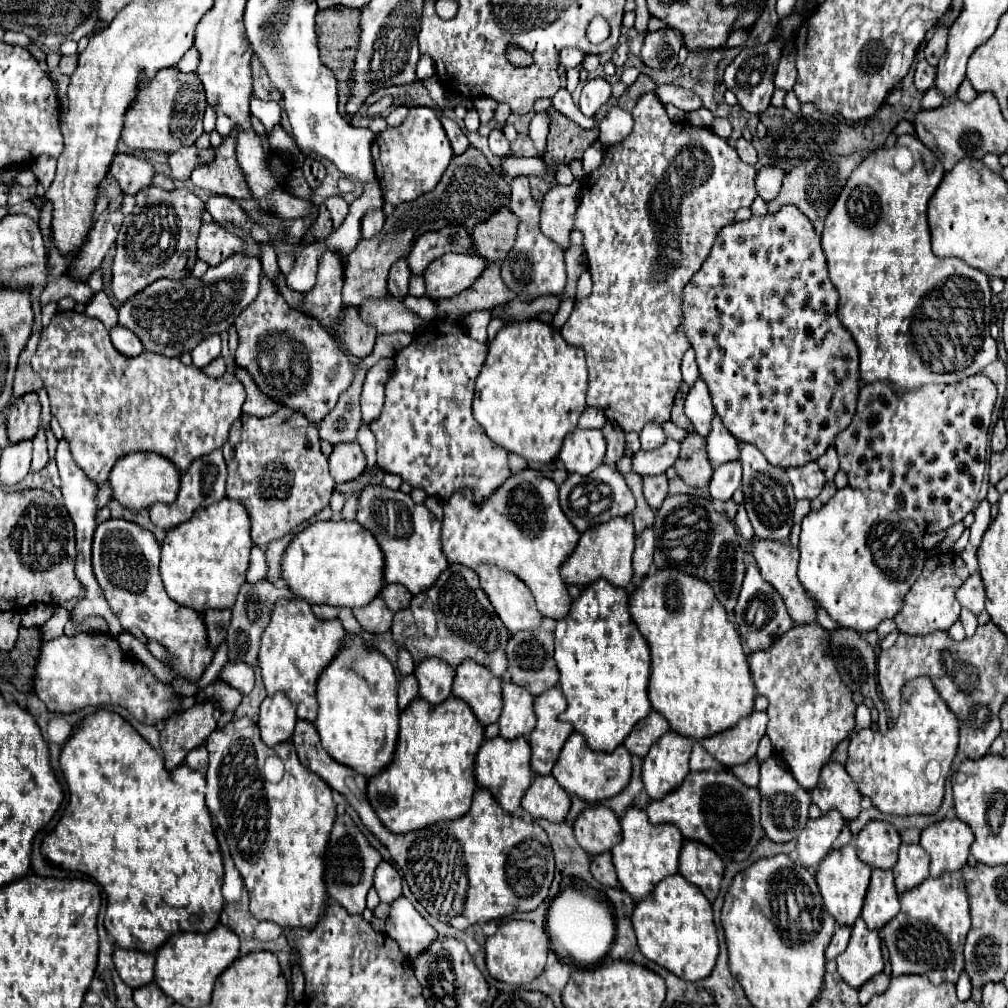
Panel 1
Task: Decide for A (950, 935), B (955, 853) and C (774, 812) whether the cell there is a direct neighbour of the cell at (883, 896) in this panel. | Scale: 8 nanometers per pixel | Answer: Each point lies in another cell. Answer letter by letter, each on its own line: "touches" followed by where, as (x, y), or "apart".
A: touches (896, 913)
B: apart
C: apart

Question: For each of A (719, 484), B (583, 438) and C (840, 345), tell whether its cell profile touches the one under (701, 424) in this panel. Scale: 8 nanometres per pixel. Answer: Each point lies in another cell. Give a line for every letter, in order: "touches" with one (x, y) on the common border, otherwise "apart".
A: apart
B: apart
C: touches (708, 392)

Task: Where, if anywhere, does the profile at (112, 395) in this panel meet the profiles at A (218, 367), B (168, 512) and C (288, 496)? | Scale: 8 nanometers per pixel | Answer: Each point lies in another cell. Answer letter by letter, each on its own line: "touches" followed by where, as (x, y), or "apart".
A: touches (212, 376)
B: touches (200, 457)
C: touches (229, 430)

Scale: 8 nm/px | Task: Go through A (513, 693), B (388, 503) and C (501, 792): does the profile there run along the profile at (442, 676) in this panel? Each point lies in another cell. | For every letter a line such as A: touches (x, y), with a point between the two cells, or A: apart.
A: apart
B: apart
C: apart

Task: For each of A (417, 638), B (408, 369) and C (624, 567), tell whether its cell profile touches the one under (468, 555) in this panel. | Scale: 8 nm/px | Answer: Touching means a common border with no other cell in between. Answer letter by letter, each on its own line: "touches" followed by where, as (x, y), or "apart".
A: touches (463, 564)
B: touches (473, 492)
C: touches (566, 558)

